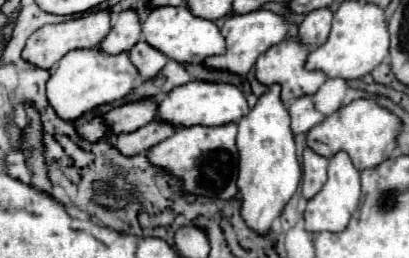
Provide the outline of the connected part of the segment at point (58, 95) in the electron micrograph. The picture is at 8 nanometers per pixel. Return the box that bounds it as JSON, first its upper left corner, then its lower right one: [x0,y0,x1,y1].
[46,48,140,122]

